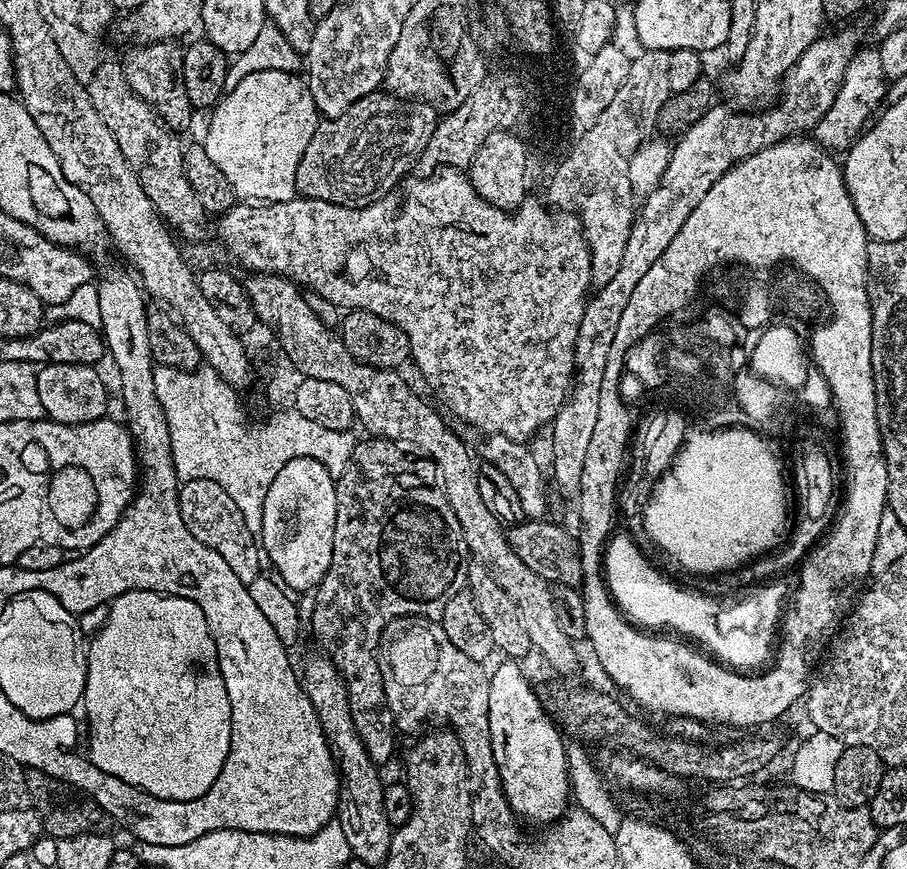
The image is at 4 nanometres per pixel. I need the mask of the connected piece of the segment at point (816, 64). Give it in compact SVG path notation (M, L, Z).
M852 26L841 27L844 28L841 32L832 32L829 36L817 36L806 54L798 58L798 62L784 77L780 101L773 108L733 110L731 107L713 106L677 139L680 141L671 149L668 165L658 186L643 197L644 205L641 208L639 205L635 213L630 238L626 242L626 254L622 254L617 273L610 278L610 282L599 285L584 305L582 322L578 326L578 342L574 346L576 375L572 390L568 393L568 401L560 407L550 425L550 478L556 482L556 488L562 495L572 498L580 495L582 466L586 463L586 450L598 422L598 397L602 390L602 377L606 375L606 362L610 358L610 342L614 342L614 333L618 331L618 321L622 319L622 310L626 310L626 302L630 302L630 294L634 294L646 270L650 270L666 246L670 246L674 234L678 234L682 228L682 222L690 218L690 210L702 202L706 190L710 190L710 186L714 186L714 182L726 170L730 170L738 161L758 154L758 150L766 150L778 142L811 133L815 129L822 114L830 110L838 94L840 79L846 74L846 66L850 66L850 58L854 58L862 44L859 34L848 27Z

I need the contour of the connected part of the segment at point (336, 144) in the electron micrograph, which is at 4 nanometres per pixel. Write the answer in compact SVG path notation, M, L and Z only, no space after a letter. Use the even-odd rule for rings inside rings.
M377 90L354 102L346 114L338 114L333 120L321 119L314 130L314 138L310 138L310 146L306 146L306 154L302 154L302 162L298 162L297 193L305 200L334 202L351 208L365 208L385 199L391 193L388 191L404 175L409 175L416 160L426 150L438 123L437 109L432 107L431 103L422 100L400 100Z

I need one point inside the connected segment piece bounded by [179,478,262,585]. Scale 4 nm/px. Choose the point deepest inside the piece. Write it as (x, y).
(210, 514)

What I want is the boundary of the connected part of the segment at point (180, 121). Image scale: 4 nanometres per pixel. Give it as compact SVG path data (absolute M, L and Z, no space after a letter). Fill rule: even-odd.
M159 40L153 44L136 44L125 56L122 56L126 82L130 82L130 90L138 94L156 115L172 129L173 132L183 133L189 126L193 114L190 98L186 98L186 82L182 62L184 48L176 42Z

